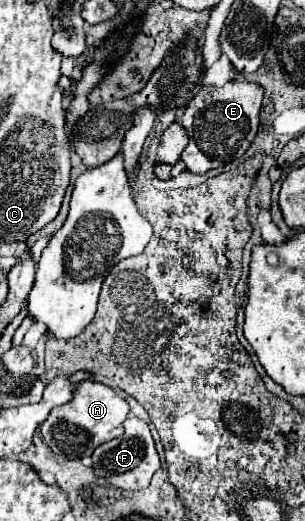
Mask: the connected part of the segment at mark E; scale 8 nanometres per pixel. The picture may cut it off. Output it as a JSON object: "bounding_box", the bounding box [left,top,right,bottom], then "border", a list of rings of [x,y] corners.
{"bounding_box":[181,80,263,174],"border":[[[233,80],[225,86],[203,86],[199,94],[185,106],[181,120],[189,136],[189,144],[181,154],[187,170],[193,174],[205,174],[233,162],[235,158],[241,158],[257,134],[261,100],[263,88],[253,82]]]}

